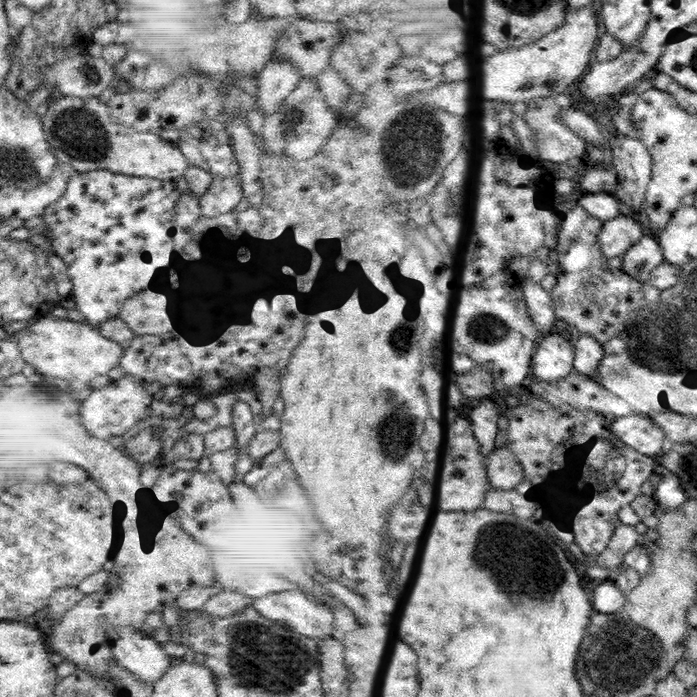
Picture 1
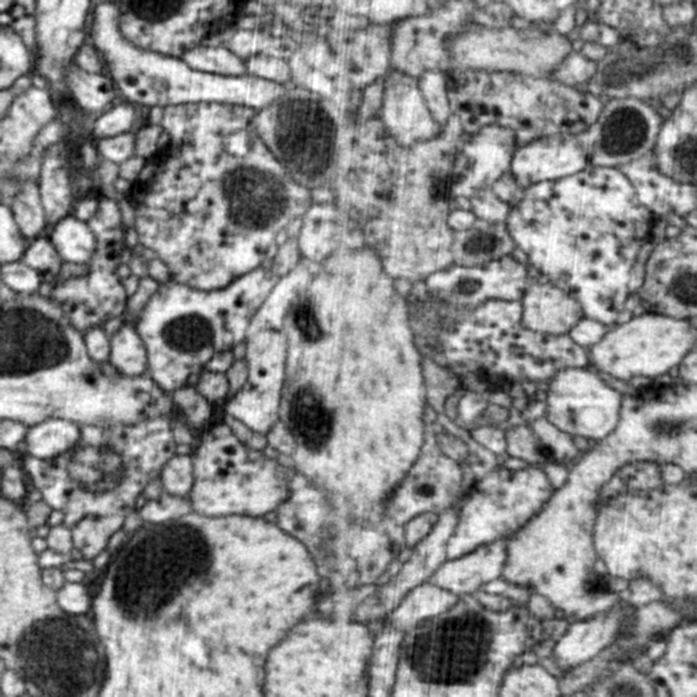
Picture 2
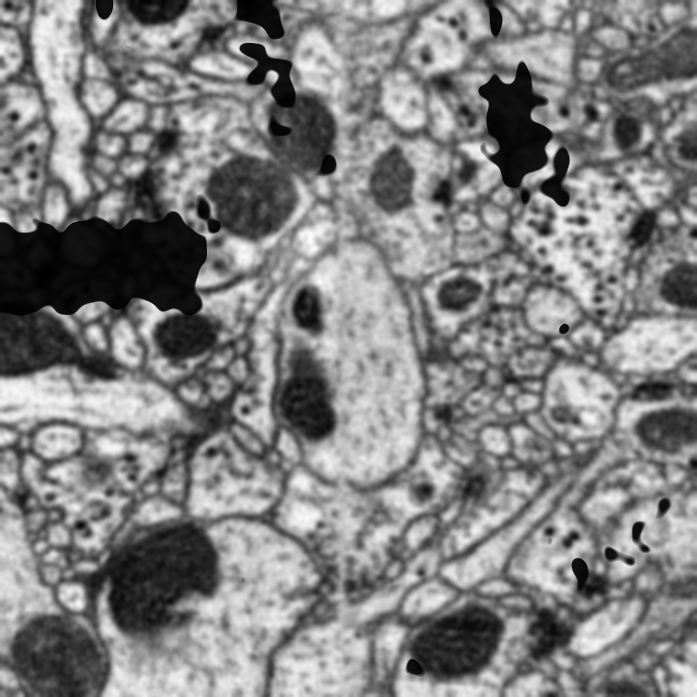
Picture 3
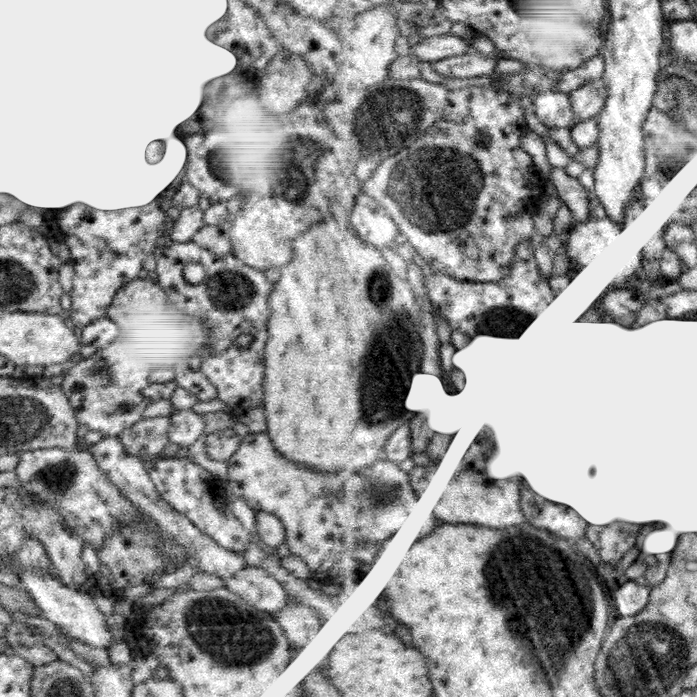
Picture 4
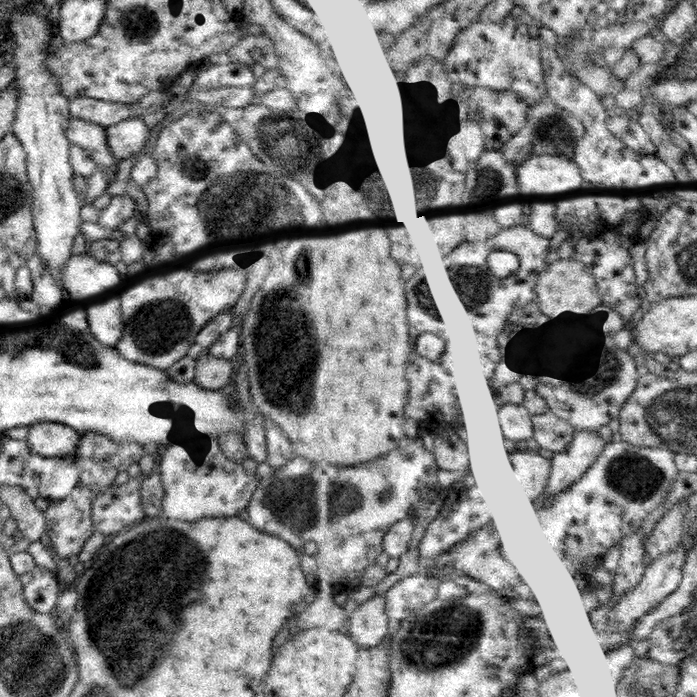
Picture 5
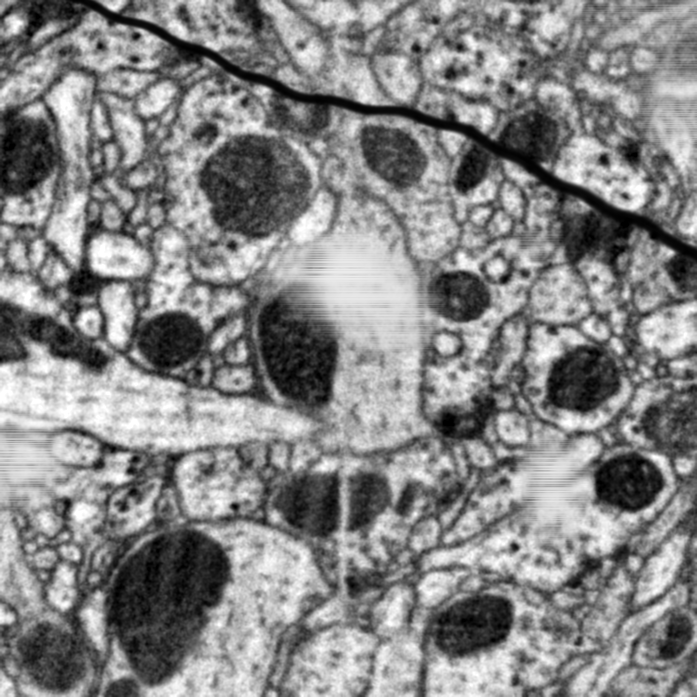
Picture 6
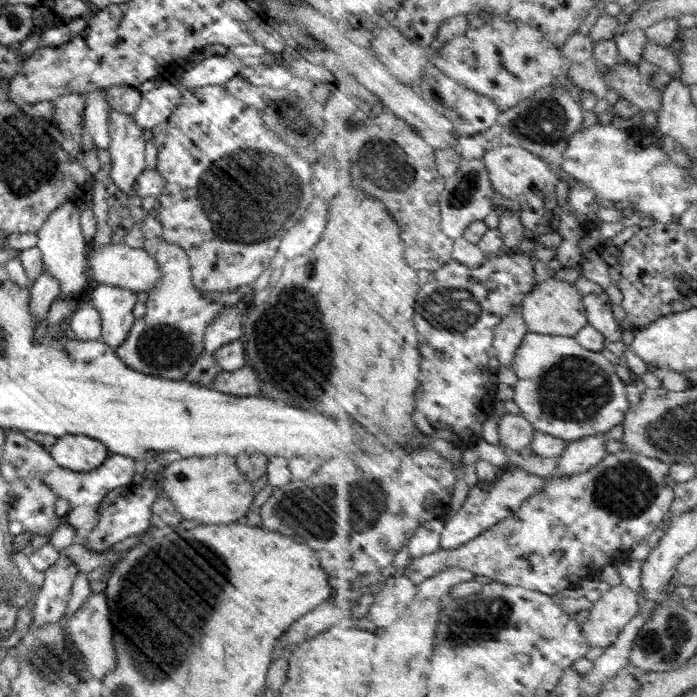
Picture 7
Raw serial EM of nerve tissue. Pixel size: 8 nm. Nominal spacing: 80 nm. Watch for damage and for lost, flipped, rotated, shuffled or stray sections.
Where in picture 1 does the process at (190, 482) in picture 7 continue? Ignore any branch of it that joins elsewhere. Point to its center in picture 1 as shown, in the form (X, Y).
(449, 476)

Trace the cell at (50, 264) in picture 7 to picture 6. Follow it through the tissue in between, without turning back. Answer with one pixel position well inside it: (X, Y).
(70, 99)

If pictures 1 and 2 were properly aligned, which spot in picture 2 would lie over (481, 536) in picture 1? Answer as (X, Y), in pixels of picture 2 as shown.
(199, 539)

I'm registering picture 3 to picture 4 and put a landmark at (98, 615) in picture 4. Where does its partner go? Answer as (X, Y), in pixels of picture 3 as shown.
(592, 620)

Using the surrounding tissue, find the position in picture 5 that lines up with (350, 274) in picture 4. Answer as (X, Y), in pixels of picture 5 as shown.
(327, 267)

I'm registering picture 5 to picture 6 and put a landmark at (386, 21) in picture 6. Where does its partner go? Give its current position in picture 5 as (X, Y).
(416, 19)

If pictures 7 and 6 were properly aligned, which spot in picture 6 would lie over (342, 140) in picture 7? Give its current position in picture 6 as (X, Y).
(348, 128)

